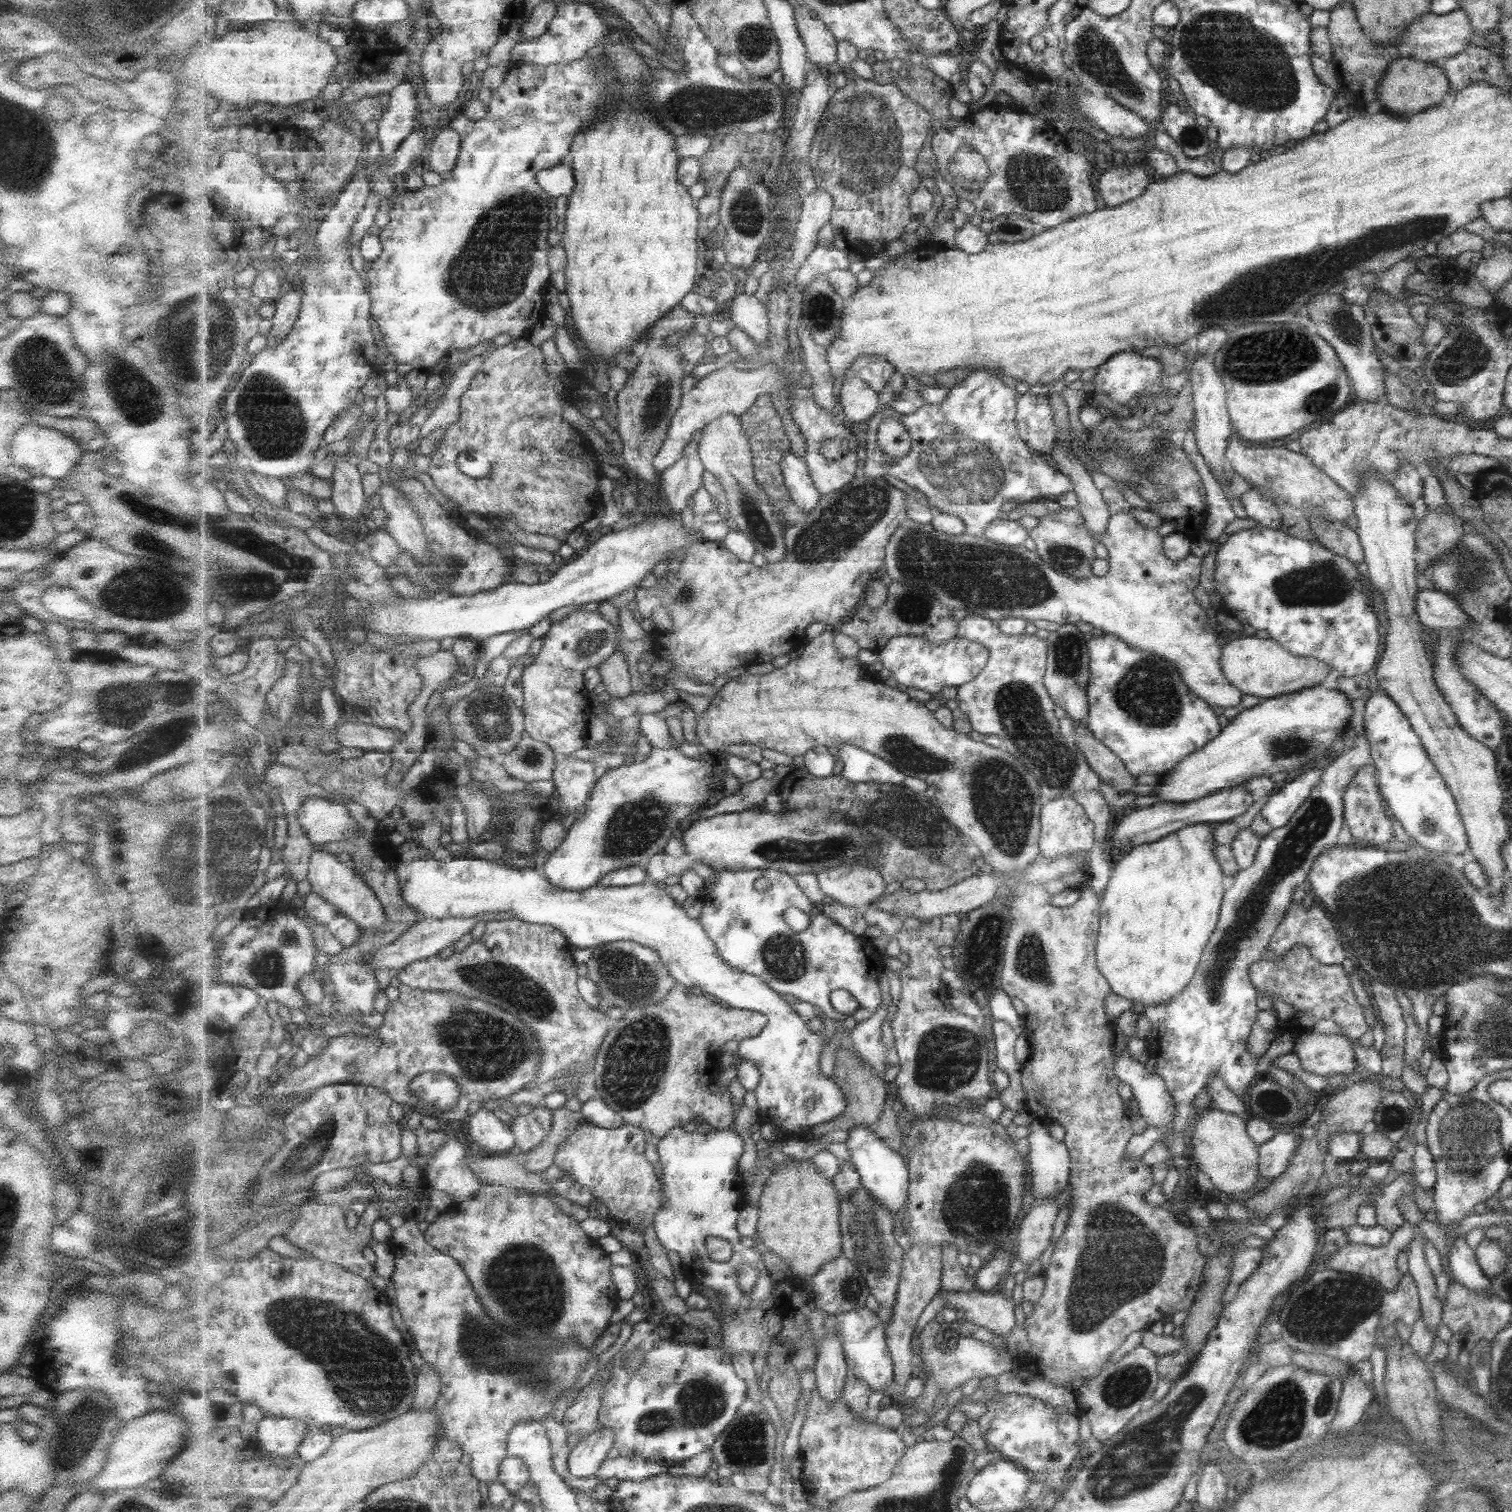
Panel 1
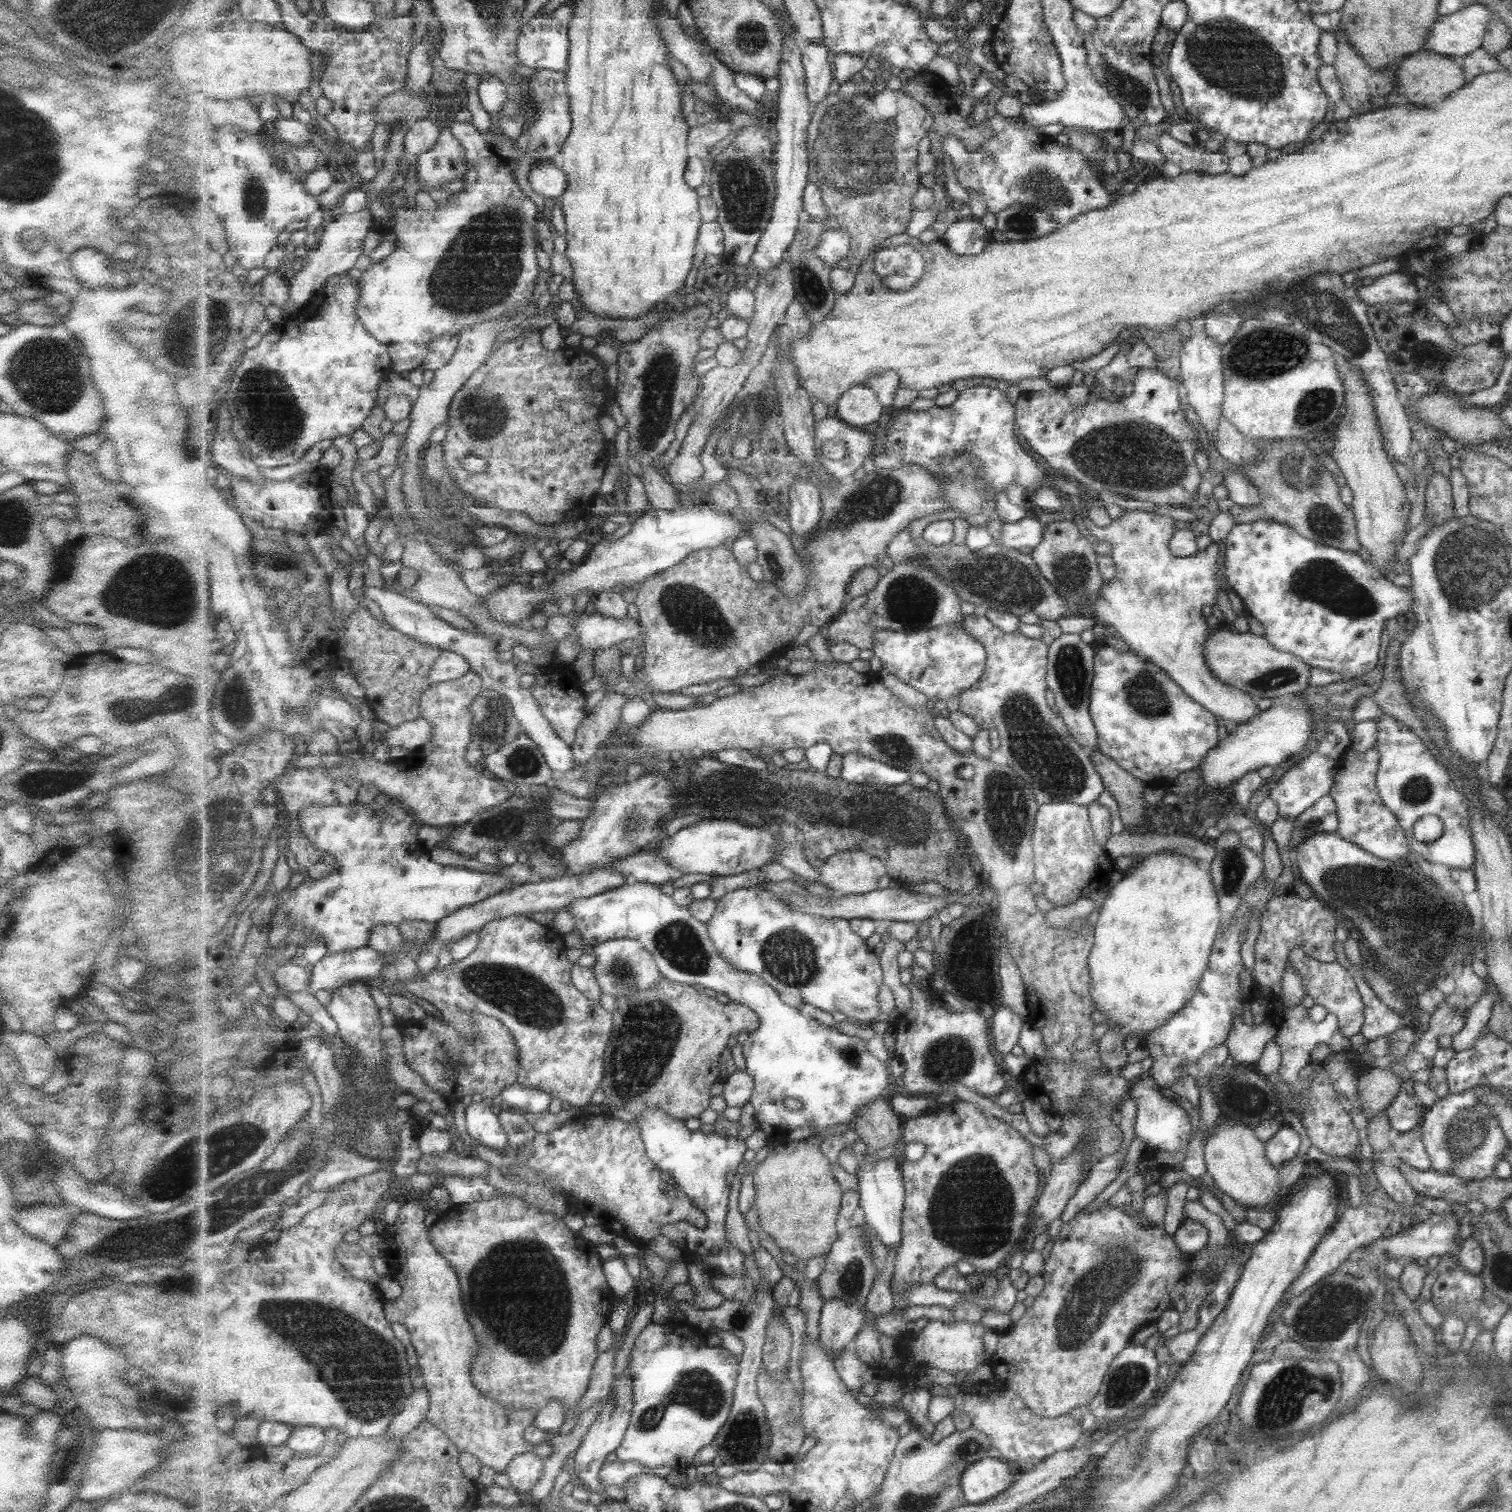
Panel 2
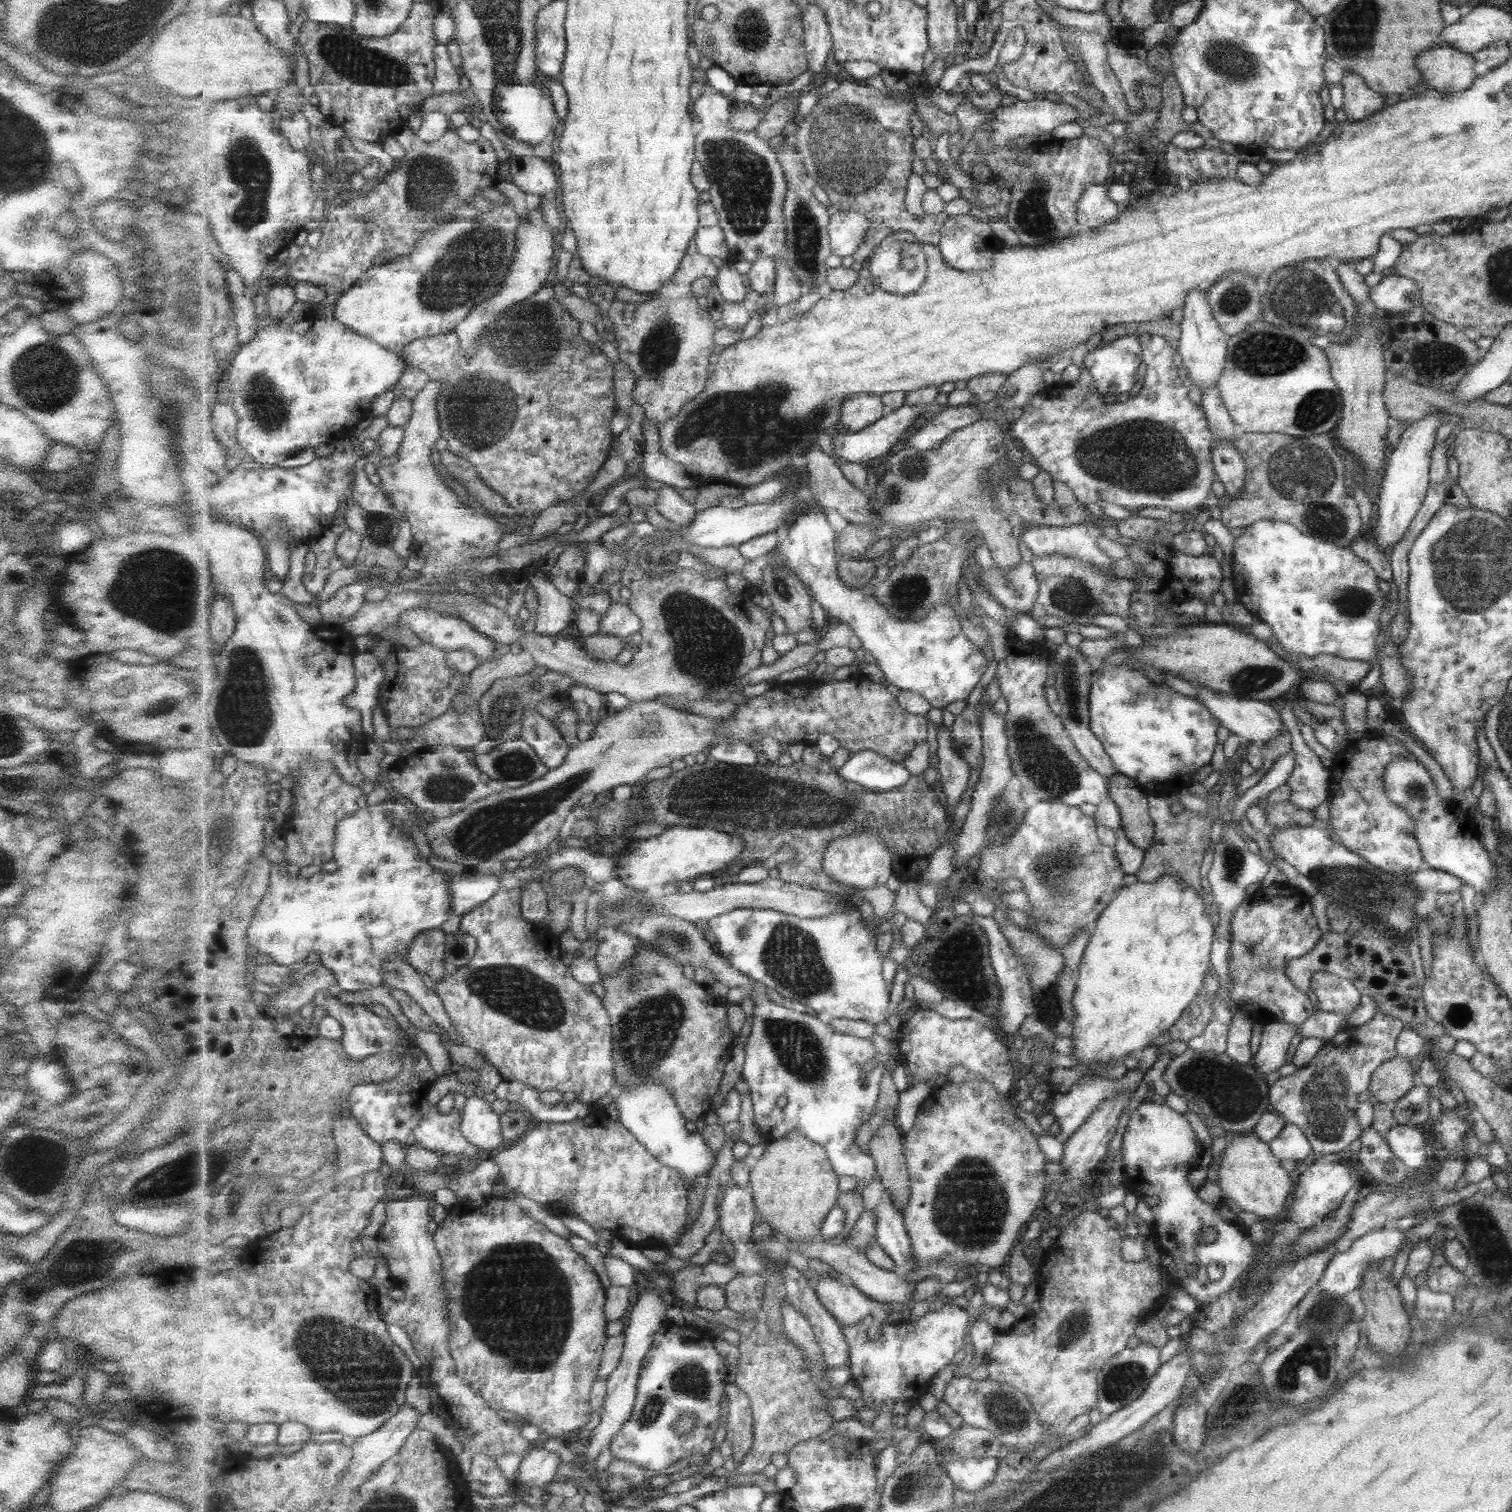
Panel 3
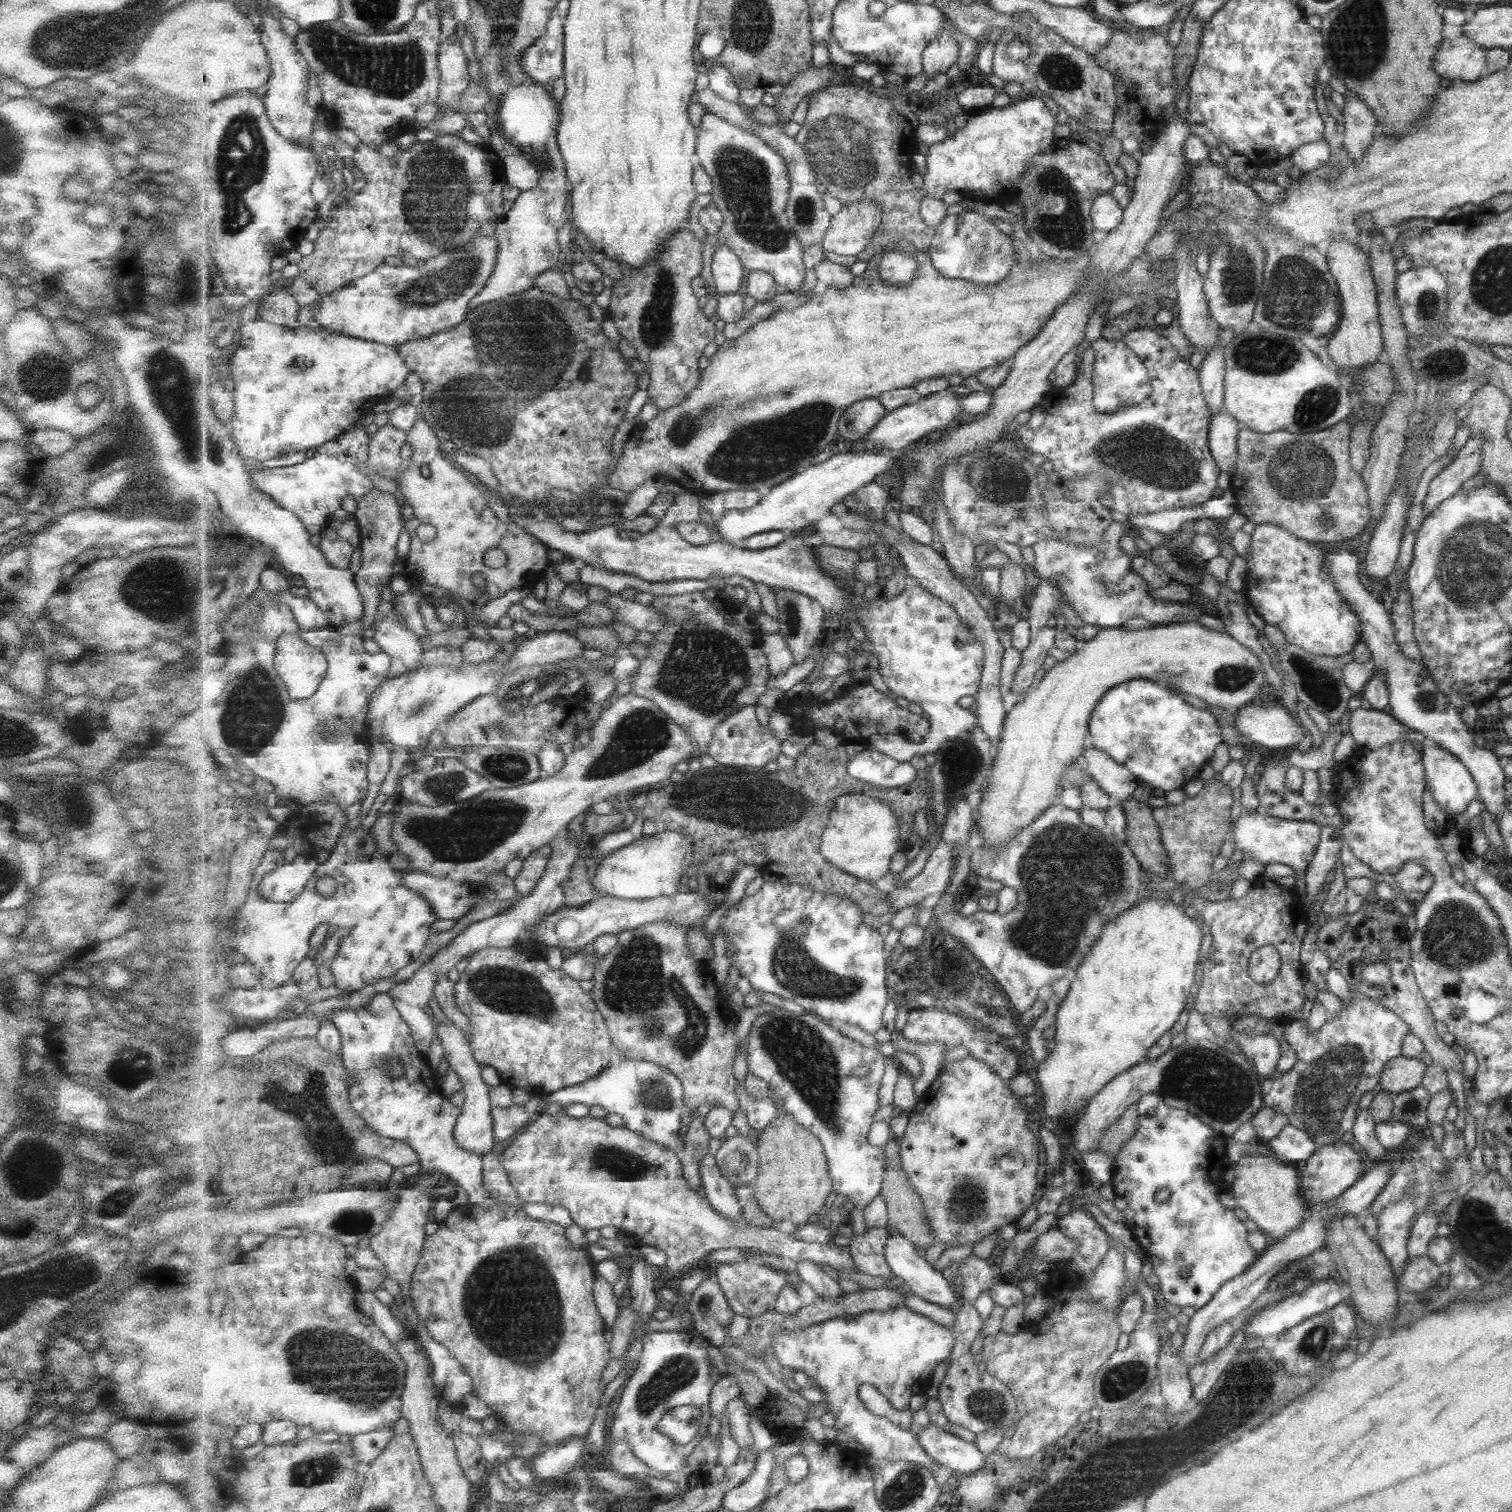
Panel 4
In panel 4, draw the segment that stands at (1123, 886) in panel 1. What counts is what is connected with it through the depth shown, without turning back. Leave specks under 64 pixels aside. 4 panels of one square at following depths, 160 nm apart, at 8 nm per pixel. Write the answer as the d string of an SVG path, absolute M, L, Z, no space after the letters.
M1143 898L1141 902L1138 902L1135 906L1131 906L1125 913L1119 914L1117 918L1114 918L1110 924L1107 924L1101 930L1097 944L1090 950L1090 954L1086 960L1079 965L1069 994L1060 1006L1060 1009L1056 1012L1055 1035L1047 1043L1050 1053L1036 1068L1036 1077L1043 1094L1044 1112L1047 1117L1055 1119L1061 1127L1067 1126L1068 1122L1072 1124L1072 1118L1075 1118L1075 1116L1079 1120L1079 1117L1085 1112L1086 1106L1090 1104L1091 1100L1099 1092L1099 1089L1113 1080L1122 1071L1130 1069L1133 1065L1143 1060L1147 1049L1164 1032L1167 1032L1171 1028L1172 1024L1177 1020L1177 1016L1183 1010L1183 1006L1185 1006L1184 999L1189 995L1189 988L1195 986L1193 976L1195 976L1195 966L1199 962L1199 945L1201 944L1202 934L1204 934L1202 926L1197 924L1193 918L1184 916L1183 910L1177 908L1174 902L1170 900L1155 900L1155 898Z

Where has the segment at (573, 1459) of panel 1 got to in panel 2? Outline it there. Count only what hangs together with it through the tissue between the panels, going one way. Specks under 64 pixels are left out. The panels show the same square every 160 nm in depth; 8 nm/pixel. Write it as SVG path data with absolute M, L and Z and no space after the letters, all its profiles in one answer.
M629 1363L625 1370L615 1378L615 1382L613 1382L613 1387L611 1388L611 1394L607 1395L600 1402L602 1404L602 1410L574 1455L574 1474L580 1478L581 1484L590 1492L602 1494L605 1501L609 1500L609 1497L605 1494L604 1486L600 1481L600 1472L603 1465L608 1462L607 1456L611 1452L616 1453L623 1443L624 1436L631 1422L631 1413L634 1405L633 1397L633 1375L631 1375Z

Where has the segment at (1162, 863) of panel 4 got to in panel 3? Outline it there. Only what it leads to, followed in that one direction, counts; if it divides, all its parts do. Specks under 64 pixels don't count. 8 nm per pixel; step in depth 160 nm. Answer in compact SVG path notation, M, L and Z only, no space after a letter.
M1121 774L1107 780L1108 797L1117 805L1120 828L1135 848L1145 850L1153 840L1152 822L1148 815L1148 802L1141 786L1132 778Z

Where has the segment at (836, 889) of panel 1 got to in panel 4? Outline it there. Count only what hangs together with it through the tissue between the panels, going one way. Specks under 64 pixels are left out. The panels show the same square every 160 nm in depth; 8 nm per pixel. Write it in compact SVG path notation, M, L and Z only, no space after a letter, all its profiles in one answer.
M863 794L842 796L836 800L827 829L823 832L821 854L839 870L863 881L881 880L889 871L895 852L904 851L902 824L893 810L879 800Z

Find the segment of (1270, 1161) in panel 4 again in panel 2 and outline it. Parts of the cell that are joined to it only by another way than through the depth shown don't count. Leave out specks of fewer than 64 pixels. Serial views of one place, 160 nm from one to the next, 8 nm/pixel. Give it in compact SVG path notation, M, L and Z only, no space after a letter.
M1221 1121L1204 1140L1202 1155L1214 1187L1245 1209L1261 1210L1279 1195L1279 1174L1265 1158L1264 1143L1243 1124Z

